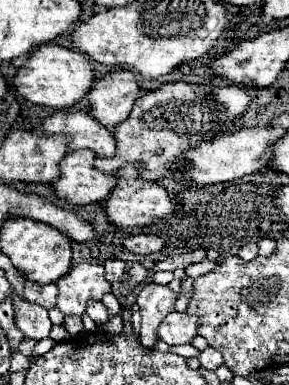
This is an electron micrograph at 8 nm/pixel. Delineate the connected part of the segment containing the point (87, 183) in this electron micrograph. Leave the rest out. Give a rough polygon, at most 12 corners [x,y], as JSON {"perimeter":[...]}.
{"perimeter":[[89,149],[67,153],[53,181],[73,205],[97,203],[115,177],[93,167]]}

